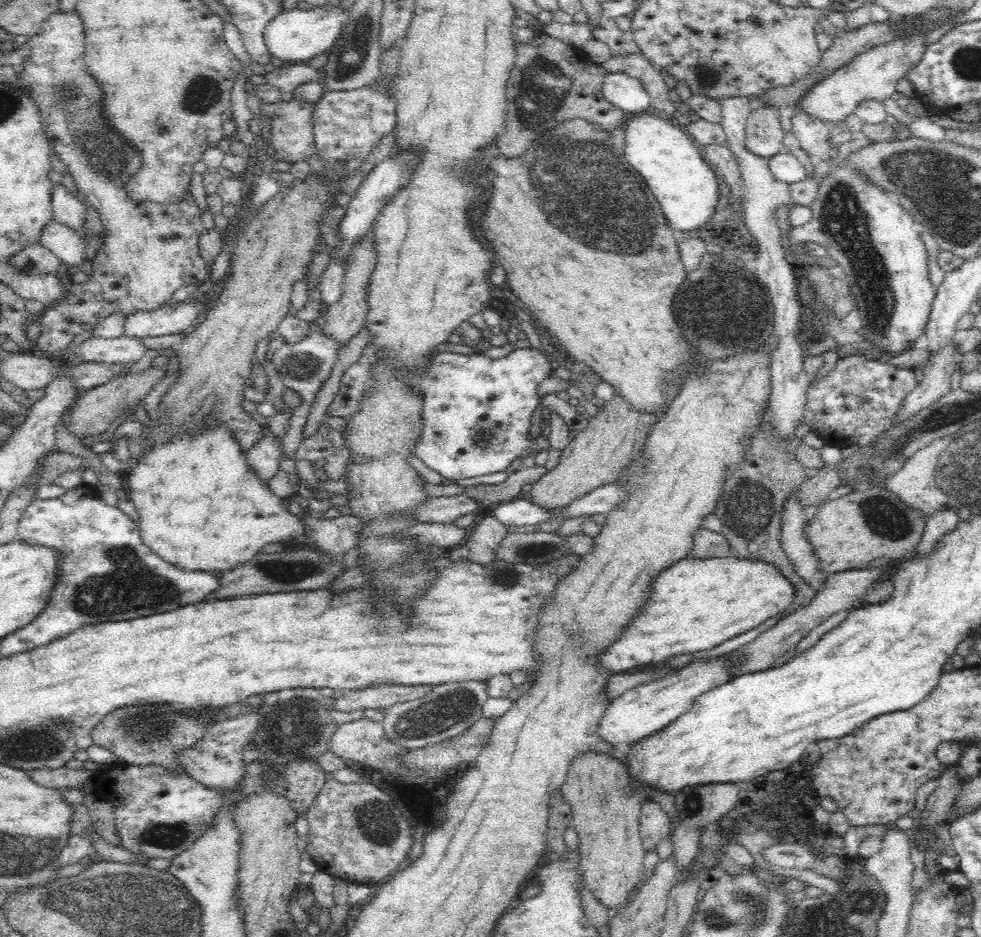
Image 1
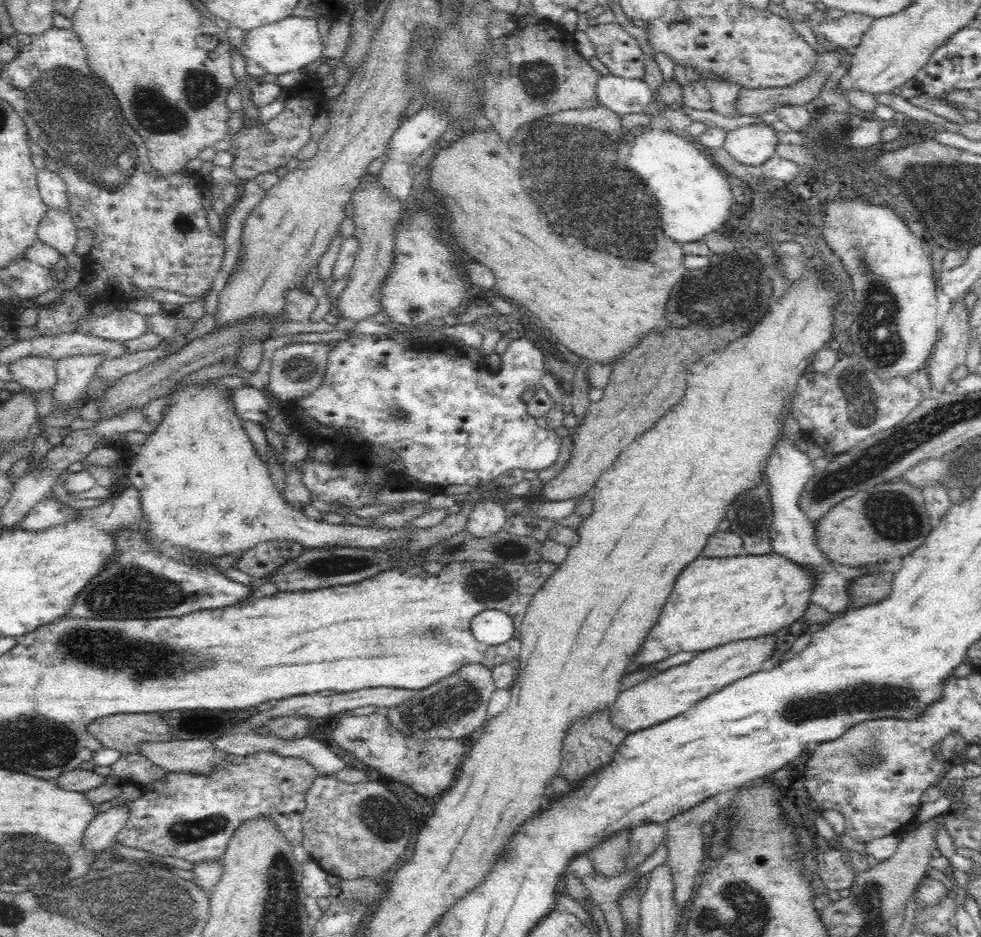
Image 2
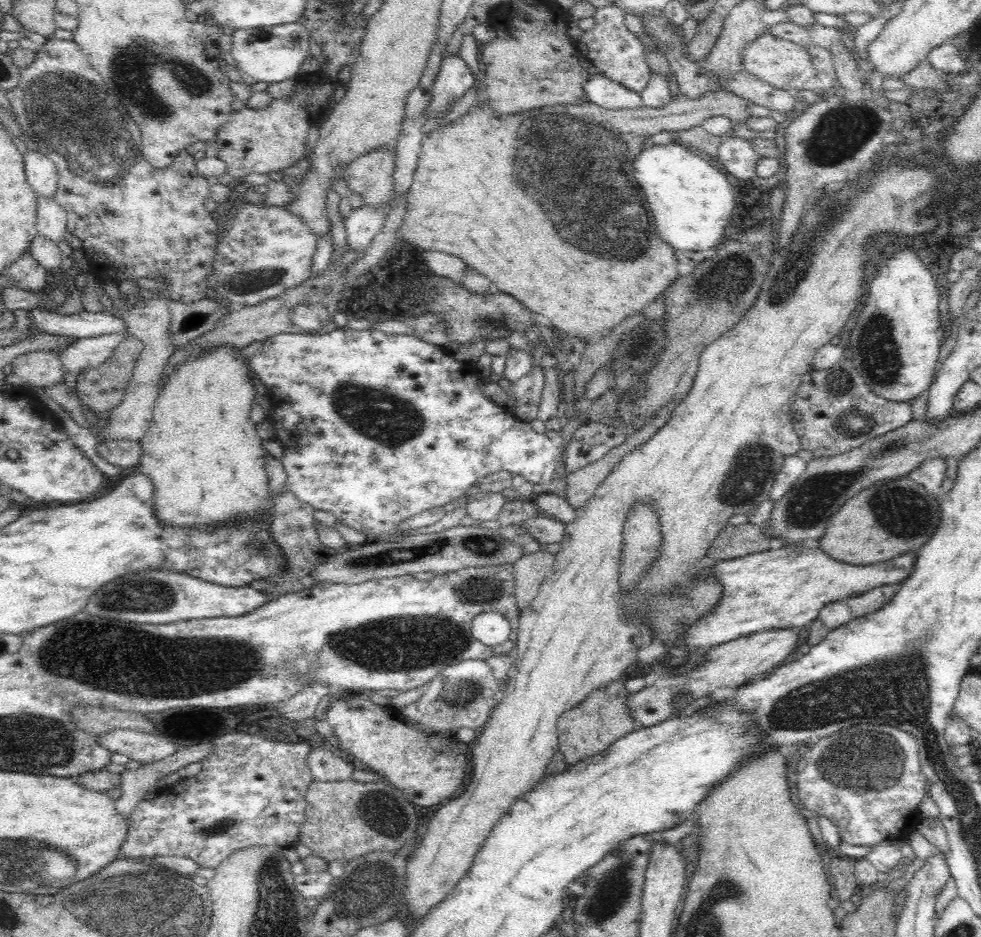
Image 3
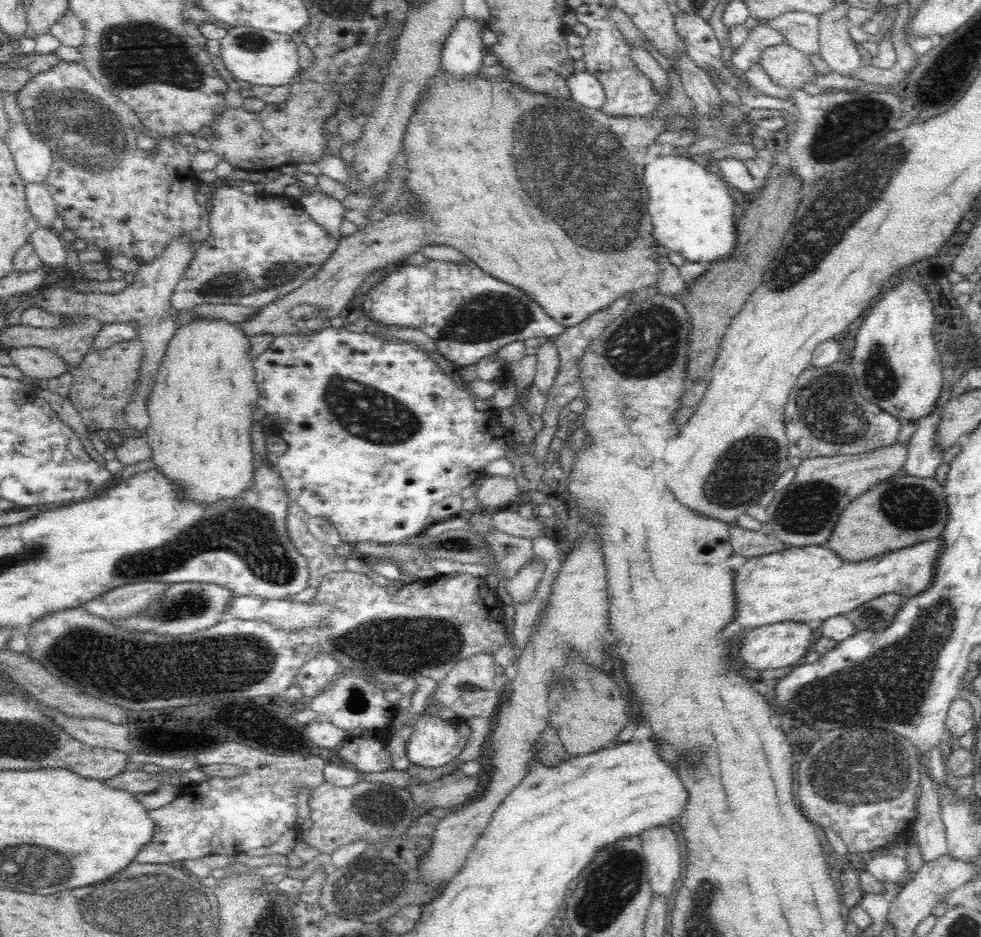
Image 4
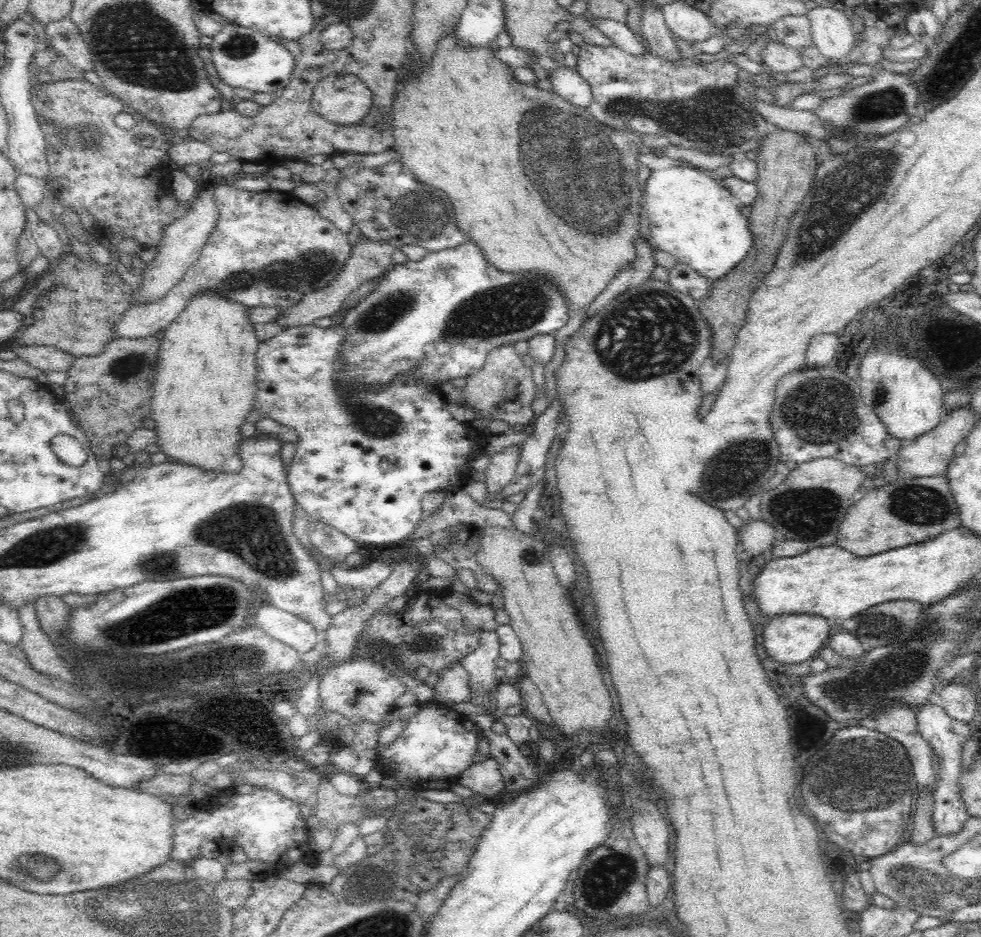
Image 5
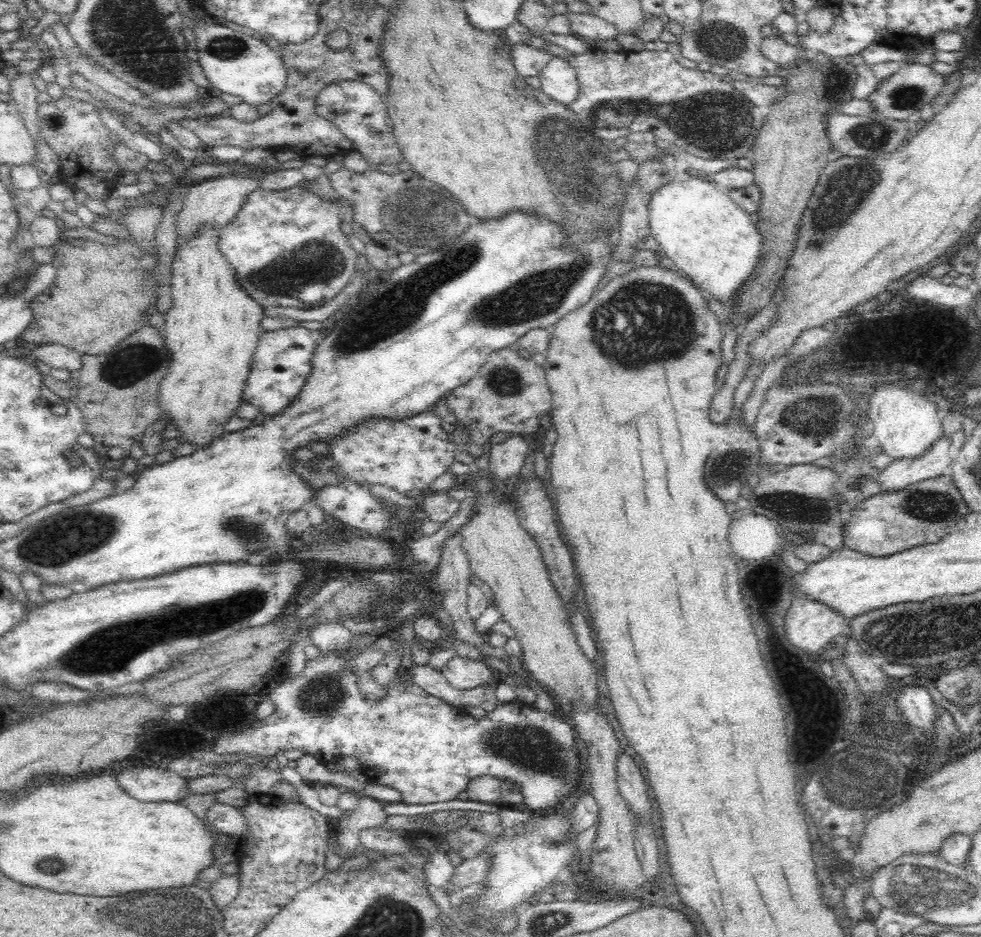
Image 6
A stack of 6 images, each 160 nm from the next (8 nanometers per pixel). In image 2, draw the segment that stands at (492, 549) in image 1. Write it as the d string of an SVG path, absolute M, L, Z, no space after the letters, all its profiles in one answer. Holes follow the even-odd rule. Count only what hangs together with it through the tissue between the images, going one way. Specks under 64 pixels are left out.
M484 500L468 516L467 532L475 538L490 538L506 524L506 512L498 500Z

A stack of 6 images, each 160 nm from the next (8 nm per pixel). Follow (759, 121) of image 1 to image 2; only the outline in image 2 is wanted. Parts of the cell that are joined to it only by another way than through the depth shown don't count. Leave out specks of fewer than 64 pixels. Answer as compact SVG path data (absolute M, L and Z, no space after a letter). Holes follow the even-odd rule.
M760 120L728 131L723 149L744 165L760 167L776 153L778 143L773 125Z

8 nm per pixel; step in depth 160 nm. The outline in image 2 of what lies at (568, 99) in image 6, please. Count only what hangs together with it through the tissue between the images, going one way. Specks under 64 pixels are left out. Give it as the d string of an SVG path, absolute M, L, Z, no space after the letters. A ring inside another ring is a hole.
M612 73L600 78L596 95L602 106L617 115L643 113L653 95L644 80L624 78Z

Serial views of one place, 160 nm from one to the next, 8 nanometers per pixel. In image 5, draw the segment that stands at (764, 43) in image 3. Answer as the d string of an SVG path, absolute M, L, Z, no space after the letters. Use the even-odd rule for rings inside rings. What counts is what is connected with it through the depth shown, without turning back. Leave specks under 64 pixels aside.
M770 41L761 49L763 64L772 73L790 74L798 71L803 65L800 50L789 48L781 42Z

